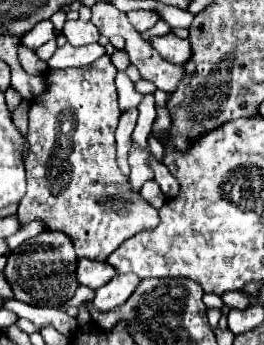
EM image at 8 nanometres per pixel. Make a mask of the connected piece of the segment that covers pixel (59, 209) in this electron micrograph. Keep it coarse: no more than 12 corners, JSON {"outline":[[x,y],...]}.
{"outline":[[110,56],[30,102],[20,224],[104,262],[158,226],[116,164]]}

